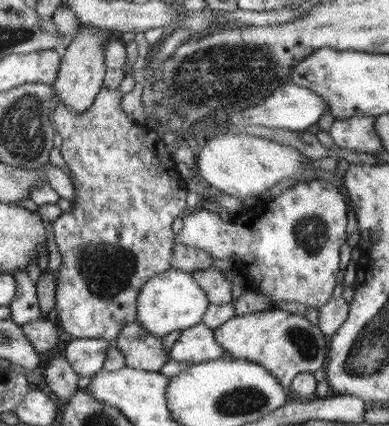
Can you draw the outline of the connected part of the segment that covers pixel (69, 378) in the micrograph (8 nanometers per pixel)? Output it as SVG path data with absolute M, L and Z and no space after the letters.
M59 355L53 358L51 356L46 366L44 378L51 388L51 393L67 404L69 397L73 396L73 392L78 388L80 375L76 375L66 358Z

